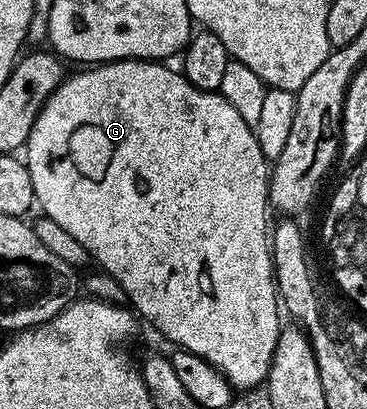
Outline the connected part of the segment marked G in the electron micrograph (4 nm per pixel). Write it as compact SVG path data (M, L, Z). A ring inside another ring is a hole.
M119 59L116 63L101 63L98 65L88 66L86 69L79 69L76 75L68 74L60 83L59 88L52 93L45 101L45 105L39 110L39 116L35 118L33 129L29 133L25 144L25 162L29 169L29 177L33 177L33 189L35 190L35 201L38 210L44 215L48 215L53 221L57 221L57 225L61 225L61 229L65 229L65 233L77 237L77 241L81 241L81 245L85 245L88 256L92 260L95 259L102 270L107 271L117 281L117 285L121 285L121 289L125 289L130 306L134 308L140 316L144 315L165 338L168 339L176 348L196 354L197 357L203 358L205 362L216 368L228 380L232 388L239 387L255 387L264 382L271 368L273 361L273 353L277 349L277 337L281 330L281 322L279 323L279 315L281 316L281 304L279 296L275 290L275 268L271 266L271 241L269 238L269 223L267 227L267 211L269 212L269 161L263 155L263 150L259 144L258 134L249 126L245 125L241 113L237 113L237 109L233 109L233 105L229 105L229 101L225 101L222 95L214 91L203 91L201 88L193 86L178 70L175 71L163 61L152 61L149 59Z

